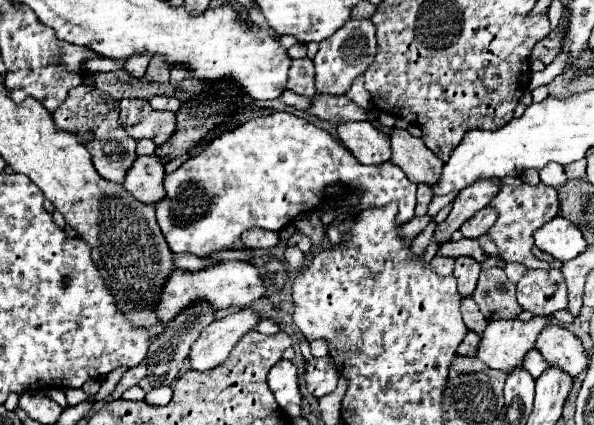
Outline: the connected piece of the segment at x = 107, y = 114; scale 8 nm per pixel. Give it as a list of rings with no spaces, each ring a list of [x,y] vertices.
[[[80,84],[80,86],[76,86],[76,88],[72,88],[68,92],[66,102],[52,116],[54,116],[54,124],[60,130],[76,134],[78,138],[82,138],[82,144],[86,146],[86,150],[92,156],[96,172],[104,180],[122,182],[126,170],[136,160],[136,152],[134,152],[136,140],[132,140],[130,136],[126,136],[126,132],[118,124],[118,114],[112,108],[114,108],[114,100],[110,100],[110,98],[102,100],[92,86]]]

